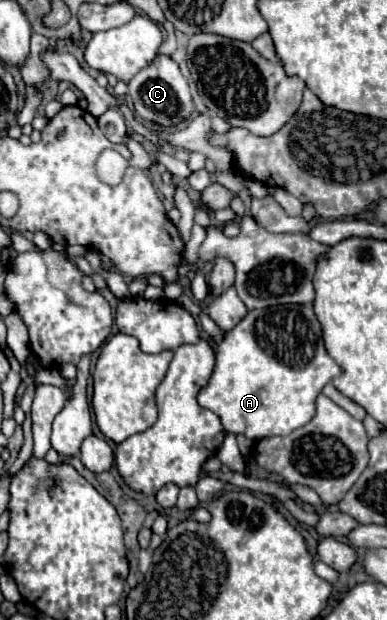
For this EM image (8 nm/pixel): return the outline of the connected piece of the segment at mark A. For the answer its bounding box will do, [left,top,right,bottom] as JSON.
[197,304,341,440]

